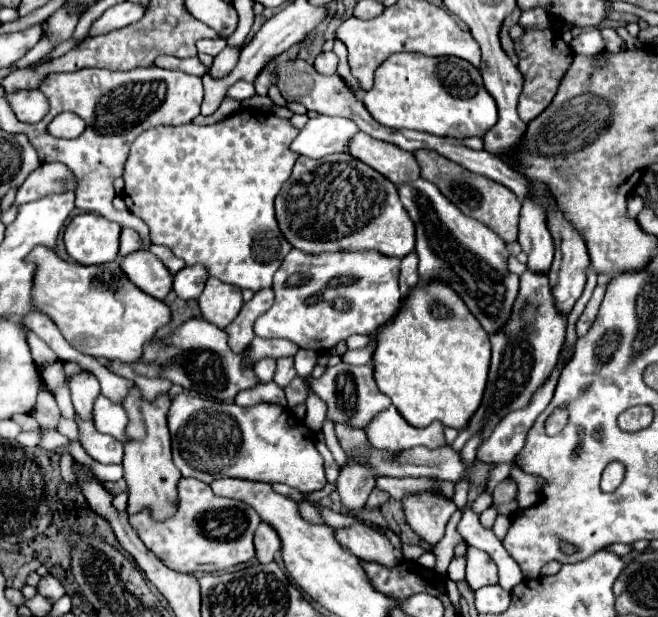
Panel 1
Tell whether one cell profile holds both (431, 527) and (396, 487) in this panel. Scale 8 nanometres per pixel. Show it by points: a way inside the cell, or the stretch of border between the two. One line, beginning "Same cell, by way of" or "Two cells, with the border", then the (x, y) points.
Two cells, with the border (401, 501), (406, 494), (418, 494), (421, 491), (431, 492), (435, 495), (439, 494), (445, 499), (453, 500)

